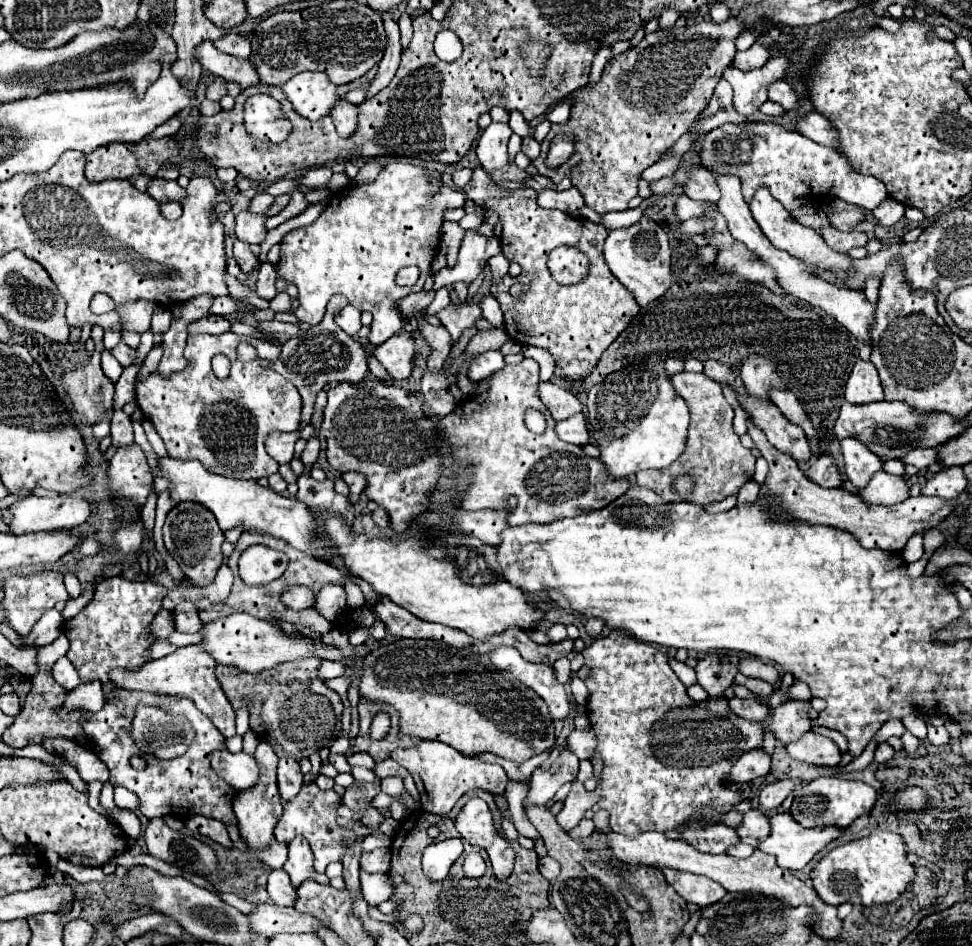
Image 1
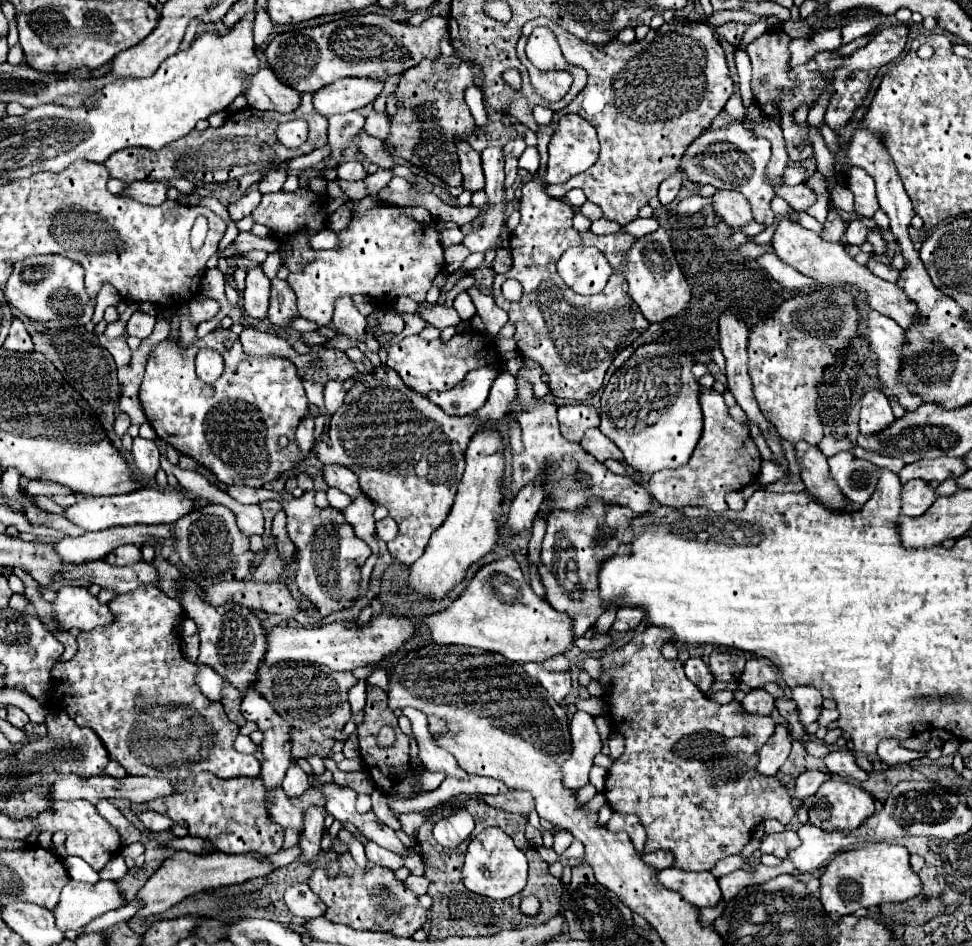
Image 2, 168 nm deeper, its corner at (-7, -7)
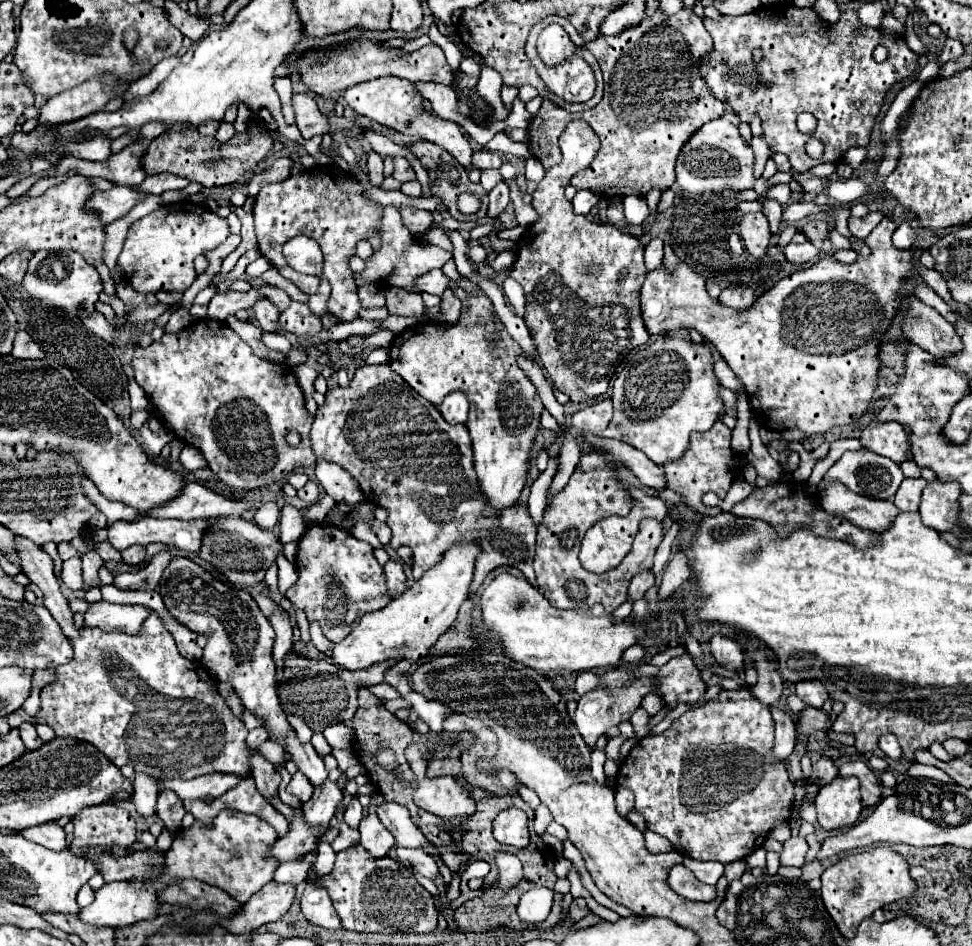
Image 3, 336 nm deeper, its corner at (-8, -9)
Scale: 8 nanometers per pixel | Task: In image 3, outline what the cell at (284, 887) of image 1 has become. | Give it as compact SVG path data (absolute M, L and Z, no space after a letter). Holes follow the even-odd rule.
M307 882L303 898L301 898L301 910L307 920L311 920L313 924L321 928L329 928L329 930L341 928L341 920L331 904L327 890L321 884Z

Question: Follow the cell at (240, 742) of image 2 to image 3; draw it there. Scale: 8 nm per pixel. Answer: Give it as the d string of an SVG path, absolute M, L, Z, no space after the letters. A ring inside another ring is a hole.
M267 740L265 744L261 744L261 746L259 746L259 752L261 752L267 760L271 760L273 764L283 764L283 760L285 760L283 748L281 748L277 742L271 742L271 740Z

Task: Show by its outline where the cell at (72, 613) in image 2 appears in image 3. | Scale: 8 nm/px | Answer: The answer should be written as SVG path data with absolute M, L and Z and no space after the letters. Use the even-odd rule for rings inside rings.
M97 602L85 614L85 626L97 626L103 632L125 632L125 634L139 634L141 624L149 616L149 608L135 606L135 604L111 604L111 602Z

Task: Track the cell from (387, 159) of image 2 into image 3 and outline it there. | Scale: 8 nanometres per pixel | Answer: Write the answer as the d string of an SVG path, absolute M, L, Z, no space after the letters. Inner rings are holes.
M395 158L395 172L393 172L393 178L399 180L399 182L411 182L415 180L415 172L411 168L411 164L405 160L405 158Z

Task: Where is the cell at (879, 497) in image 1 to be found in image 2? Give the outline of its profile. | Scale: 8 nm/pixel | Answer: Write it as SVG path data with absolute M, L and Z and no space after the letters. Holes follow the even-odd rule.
M908 480L900 490L900 500L904 516L920 516L936 500L936 494L924 480Z

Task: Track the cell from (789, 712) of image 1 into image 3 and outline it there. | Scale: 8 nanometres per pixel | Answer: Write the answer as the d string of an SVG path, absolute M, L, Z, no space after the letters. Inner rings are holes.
M803 680L803 682L797 682L797 696L807 706L821 708L823 702L829 698L829 692L827 692L827 688L819 680Z

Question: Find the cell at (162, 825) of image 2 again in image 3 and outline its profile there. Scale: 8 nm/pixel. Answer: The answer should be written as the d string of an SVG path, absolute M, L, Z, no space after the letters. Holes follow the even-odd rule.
M135 772L135 780L133 780L133 804L137 808L137 812L143 818L149 818L155 814L155 804L157 804L157 778L147 776L143 772Z

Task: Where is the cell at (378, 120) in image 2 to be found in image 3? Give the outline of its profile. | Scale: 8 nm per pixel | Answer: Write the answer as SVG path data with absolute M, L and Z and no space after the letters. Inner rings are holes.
M369 152L367 156L367 174L369 174L371 184L379 188L385 176L383 176L383 158L377 152Z

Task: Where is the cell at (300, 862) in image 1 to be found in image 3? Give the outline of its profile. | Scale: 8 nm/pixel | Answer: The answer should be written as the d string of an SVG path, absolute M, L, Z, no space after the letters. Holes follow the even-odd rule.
M325 780L321 786L315 788L313 800L303 804L305 820L309 824L317 824L317 826L329 824L335 814L335 808L339 806L341 800L343 800L343 792L339 790L339 786L331 780Z

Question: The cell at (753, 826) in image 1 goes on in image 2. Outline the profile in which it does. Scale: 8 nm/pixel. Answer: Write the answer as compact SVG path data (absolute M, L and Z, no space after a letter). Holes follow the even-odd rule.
M784 830L778 834L764 834L762 842L760 842L760 852L762 854L774 854L778 858L786 858L788 848L798 846L800 840L796 838L796 832L792 830Z

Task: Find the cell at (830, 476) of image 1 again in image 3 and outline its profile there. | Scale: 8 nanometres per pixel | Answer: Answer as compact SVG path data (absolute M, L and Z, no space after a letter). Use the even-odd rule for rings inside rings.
M867 450L845 452L825 474L825 482L841 482L849 490L879 498L891 500L903 482L903 472L889 458L877 456Z

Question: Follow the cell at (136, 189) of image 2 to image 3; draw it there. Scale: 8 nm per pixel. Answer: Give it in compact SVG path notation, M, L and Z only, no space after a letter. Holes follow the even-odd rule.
M113 186L111 190L105 190L105 192L93 192L85 208L91 212L97 212L101 218L101 224L111 224L117 218L123 218L143 198L145 194L139 194L129 186Z

